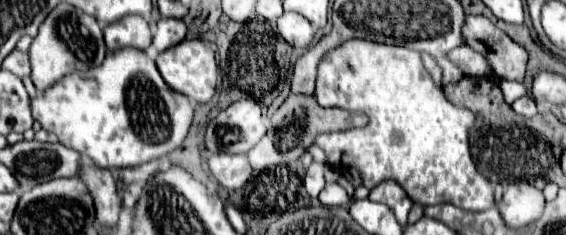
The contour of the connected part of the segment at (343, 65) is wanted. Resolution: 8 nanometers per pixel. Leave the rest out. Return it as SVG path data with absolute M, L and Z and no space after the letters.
M349 39L345 45L325 53L321 59L317 69L315 99L321 107L341 107L347 111L367 113L369 123L363 129L339 131L337 135L319 135L315 139L315 145L319 145L327 155L327 165L335 169L347 169L355 165L367 189L373 189L385 179L395 179L407 191L407 195L423 207L451 203L475 213L495 205L493 185L475 169L467 145L475 115L469 109L457 107L445 99L441 87L433 83L429 71L423 67L421 55L417 51L399 45L373 43L369 39Z

